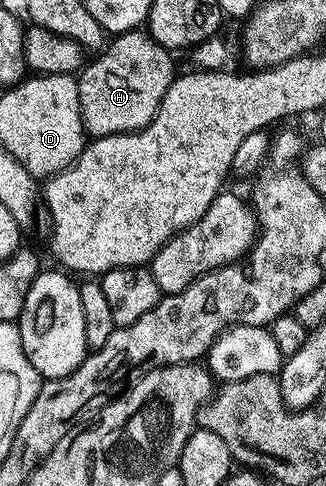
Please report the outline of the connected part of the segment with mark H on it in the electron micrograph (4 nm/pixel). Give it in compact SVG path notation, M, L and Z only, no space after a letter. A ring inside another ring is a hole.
M147 30L121 31L113 39L116 40L113 43L111 40L100 53L104 55L93 63L91 60L78 75L84 130L92 137L138 131L147 125L156 115L174 78L169 48L153 39Z

